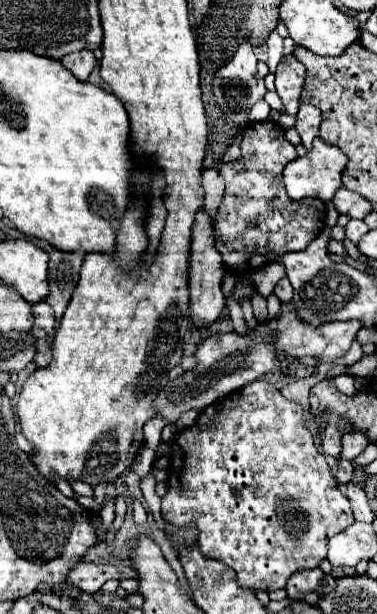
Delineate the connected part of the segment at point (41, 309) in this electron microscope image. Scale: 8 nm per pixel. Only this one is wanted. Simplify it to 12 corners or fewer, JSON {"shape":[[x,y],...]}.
{"shape":[[46,300],[32,304],[36,318],[34,362],[48,366],[52,358],[56,318]]}

